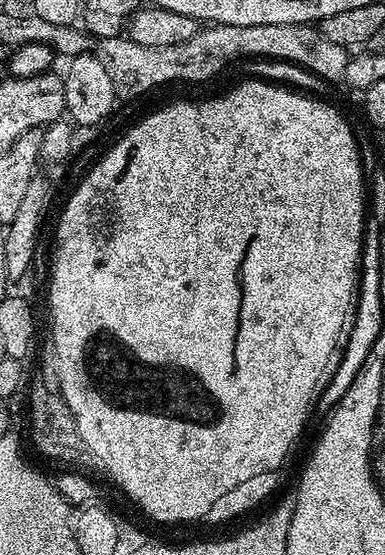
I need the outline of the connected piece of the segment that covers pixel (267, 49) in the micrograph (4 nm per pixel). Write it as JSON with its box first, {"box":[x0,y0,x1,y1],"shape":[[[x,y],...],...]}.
{"box":[94,23,349,101],"shape":[[[209,23],[192,38],[172,46],[142,46],[123,35],[102,36],[95,41],[94,55],[110,70],[114,90],[121,101],[132,100],[151,88],[181,80],[184,84],[200,84],[212,80],[227,64],[235,60],[263,58],[296,64],[319,76],[325,82],[339,81],[348,63],[349,49],[329,42],[312,24],[263,24],[262,26],[230,26]]]}

